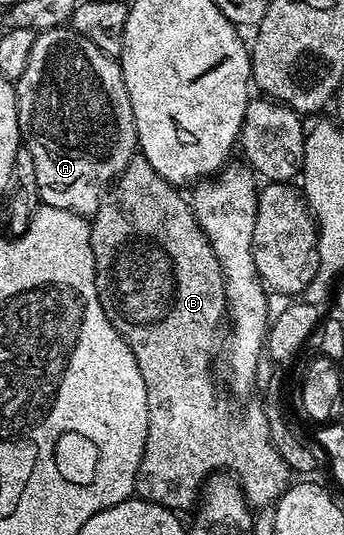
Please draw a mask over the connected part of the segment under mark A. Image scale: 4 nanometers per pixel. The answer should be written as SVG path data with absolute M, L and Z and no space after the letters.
M50 28L35 35L28 67L16 87L22 144L36 166L39 201L93 217L124 166L139 151L121 63L75 28Z

